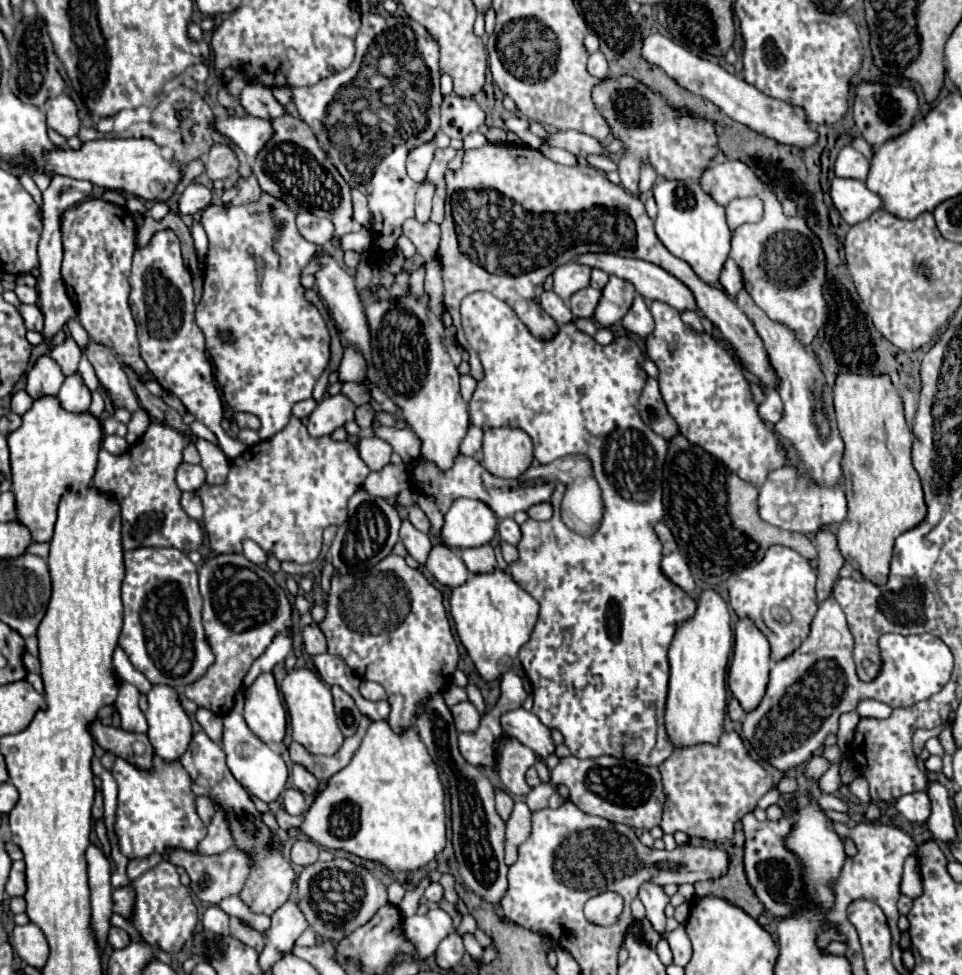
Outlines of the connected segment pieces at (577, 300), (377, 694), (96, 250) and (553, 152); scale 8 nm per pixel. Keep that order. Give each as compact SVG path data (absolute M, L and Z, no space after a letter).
M583 288L579 292L575 292L571 298L569 298L569 308L573 312L573 316L581 316L581 318L591 318L597 304L601 300L601 290L597 288Z
M363 680L359 690L361 690L361 696L363 696L365 700L371 700L371 702L377 702L377 700L385 700L385 698L387 698L387 694L385 694L383 686L381 686L381 684L377 684L377 682Z
M85 200L77 204L75 208L65 210L63 222L63 266L61 266L61 276L67 286L67 294L75 306L77 320L81 326L87 330L89 340L95 344L103 344L109 350L115 352L115 356L121 360L121 364L129 366L131 372L141 380L147 382L151 380L151 372L147 370L141 354L139 354L139 340L137 340L137 330L135 330L135 320L129 308L129 270L131 270L131 258L137 250L135 236L137 236L137 226L133 220L133 214L125 206L115 206L105 200Z
M543 142L537 150L543 152L543 156L547 156L547 158L553 160L553 162L559 162L559 164L565 164L565 166L577 164L577 158L575 158L571 152L561 150L561 148L547 148L547 142Z

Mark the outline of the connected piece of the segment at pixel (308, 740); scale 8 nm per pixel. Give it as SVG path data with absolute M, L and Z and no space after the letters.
M301 668L285 676L285 680L281 682L281 692L287 704L287 712L291 716L293 740L299 742L309 754L333 756L343 744L343 734L337 726L337 716L333 710L333 696L329 686L321 682L321 678L313 670Z

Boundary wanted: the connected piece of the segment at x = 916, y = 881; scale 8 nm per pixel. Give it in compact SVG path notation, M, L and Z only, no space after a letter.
M915 855L907 857L904 865L900 890L903 895L912 899L918 898L922 892L922 879L918 870L919 864Z

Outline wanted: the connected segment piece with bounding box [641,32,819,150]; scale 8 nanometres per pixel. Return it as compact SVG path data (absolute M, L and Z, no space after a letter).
M659 32L647 36L645 42L643 42L641 54L643 54L643 58L647 62L661 66L683 88L691 90L697 96L703 96L703 98L711 100L729 118L733 118L739 124L745 124L753 132L759 132L759 134L767 136L767 138L773 138L779 144L795 146L799 150L809 150L809 148L813 148L817 144L819 134L811 126L811 122L807 120L803 108L787 104L783 100L775 100L775 98L759 92L755 86L751 86L745 80L741 80L741 78L729 74L727 70L723 70L719 64L713 64L709 60L703 60L703 58L691 54L687 48L675 44L671 38L667 38L667 36L659 34Z

